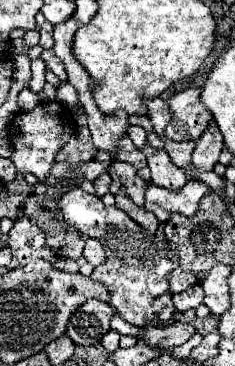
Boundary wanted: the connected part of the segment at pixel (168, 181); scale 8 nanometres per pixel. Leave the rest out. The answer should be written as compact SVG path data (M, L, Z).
M144 144L142 146L142 152L146 154L146 160L148 160L148 168L152 172L152 182L156 186L162 186L162 188L168 188L168 190L180 190L188 180L186 180L186 174L172 164L168 152L164 148L156 150L152 148L150 144Z

